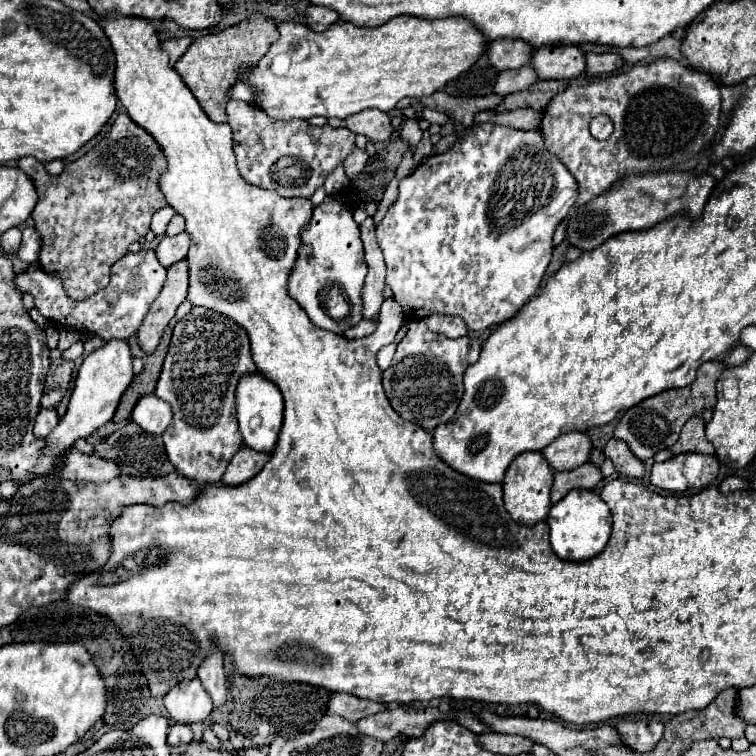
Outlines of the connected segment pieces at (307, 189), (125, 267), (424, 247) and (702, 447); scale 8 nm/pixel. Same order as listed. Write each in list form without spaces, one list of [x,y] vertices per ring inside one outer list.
[[[234,99],[226,111],[228,125],[234,131],[234,153],[242,177],[250,185],[272,189],[282,197],[310,197],[354,147],[356,135],[350,129],[334,129],[330,125],[314,127],[304,119],[274,121],[262,109]]]
[[[140,249],[138,253],[128,253],[122,259],[118,259],[112,265],[112,275],[110,275],[108,287],[84,301],[72,301],[64,293],[60,279],[46,275],[36,265],[30,265],[26,271],[16,275],[14,287],[20,293],[30,293],[34,297],[36,309],[48,321],[54,321],[60,327],[68,327],[68,329],[76,329],[76,331],[90,331],[104,341],[112,341],[118,337],[126,339],[136,333],[136,327],[140,327],[140,321],[148,313],[152,301],[158,297],[158,293],[164,285],[164,279],[166,279],[166,269],[158,263],[154,251]]]
[[[474,123],[470,131],[460,137],[454,147],[442,155],[432,155],[424,163],[420,163],[412,175],[404,177],[398,187],[398,199],[388,209],[384,221],[378,225],[376,235],[380,249],[384,253],[386,261],[386,285],[392,287],[394,299],[400,303],[408,319],[424,319],[428,315],[440,313],[440,315],[458,315],[464,317],[470,331],[484,331],[492,325],[500,325],[508,321],[514,313],[520,311],[524,303],[530,301],[530,297],[538,291],[538,285],[542,281],[542,275],[550,263],[552,257],[552,235],[556,227],[566,219],[570,207],[576,203],[578,197],[578,185],[576,179],[568,173],[566,165],[560,163],[560,159],[552,157],[552,153],[544,147],[544,137],[540,131],[522,131],[492,123]]]
[[[700,415],[692,417],[692,419],[682,427],[680,439],[678,439],[672,447],[660,451],[660,453],[654,457],[654,461],[666,461],[666,459],[670,459],[670,457],[674,457],[674,455],[690,453],[690,451],[694,451],[694,453],[708,453],[708,455],[714,453],[712,443],[710,443],[710,441],[706,439],[706,435],[704,435],[704,421],[702,421]]]

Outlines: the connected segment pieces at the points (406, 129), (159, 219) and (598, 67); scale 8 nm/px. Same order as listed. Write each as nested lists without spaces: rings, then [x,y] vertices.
[[[406,119],[406,123],[404,123],[404,127],[402,127],[402,131],[400,131],[400,135],[414,147],[414,145],[418,145],[420,143],[420,139],[422,139],[422,131],[420,131],[420,127],[418,127],[418,123],[416,123],[416,119]]]
[[[162,207],[154,217],[152,217],[152,231],[156,233],[156,235],[164,235],[164,231],[166,231],[166,225],[168,225],[168,221],[172,219],[172,209],[170,207]]]
[[[588,53],[586,57],[588,57],[586,73],[590,73],[590,75],[606,75],[606,73],[612,73],[624,65],[624,59],[618,53],[602,53],[602,55]]]

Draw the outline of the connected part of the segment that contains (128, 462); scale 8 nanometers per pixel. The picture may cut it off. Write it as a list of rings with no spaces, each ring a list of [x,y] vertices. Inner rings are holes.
[[[134,423],[118,429],[94,449],[98,457],[118,461],[126,475],[160,477],[174,471],[174,465],[164,453],[162,437],[148,435]]]

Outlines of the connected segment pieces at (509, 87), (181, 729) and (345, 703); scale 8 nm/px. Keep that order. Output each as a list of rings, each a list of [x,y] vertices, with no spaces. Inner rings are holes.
[[[526,65],[522,69],[510,69],[510,71],[502,71],[498,81],[496,81],[496,87],[494,91],[500,93],[500,95],[510,95],[514,91],[520,91],[520,89],[528,89],[530,85],[534,85],[538,81],[538,75],[536,75],[536,69],[532,65]]]
[[[172,725],[170,727],[168,745],[176,747],[176,745],[182,745],[182,743],[188,743],[188,741],[192,741],[192,729],[190,729],[190,725]]]
[[[334,693],[332,701],[328,703],[328,713],[332,715],[340,715],[352,723],[368,717],[368,715],[376,715],[386,711],[384,703],[374,703],[374,701],[366,701],[360,697],[354,697],[350,693]]]

